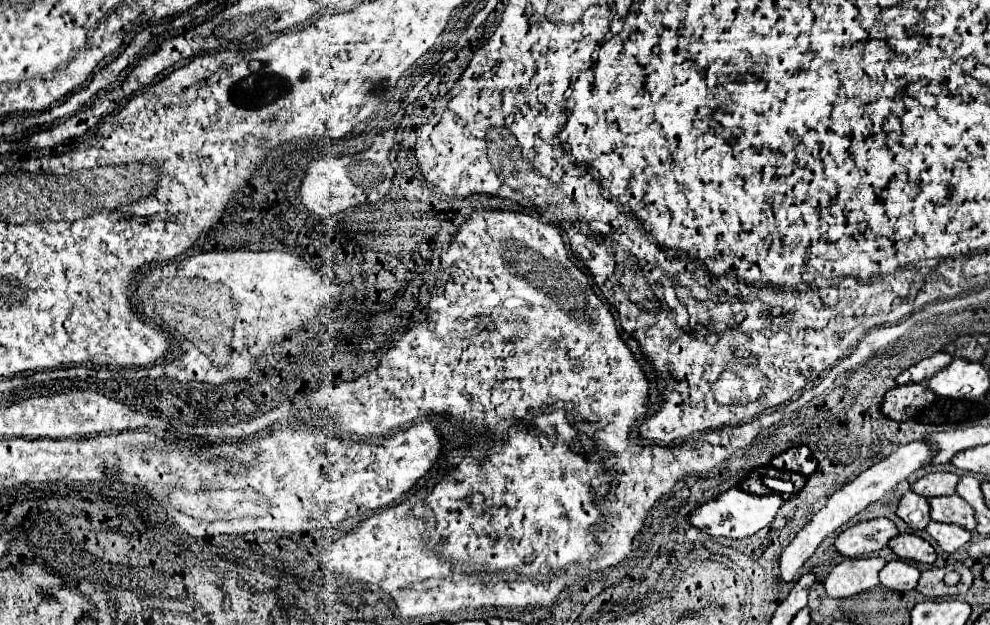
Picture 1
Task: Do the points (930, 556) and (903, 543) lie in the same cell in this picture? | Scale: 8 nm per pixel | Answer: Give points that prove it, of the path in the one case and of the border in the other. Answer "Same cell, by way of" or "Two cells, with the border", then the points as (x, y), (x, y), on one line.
Same cell, by way of (930, 557)

